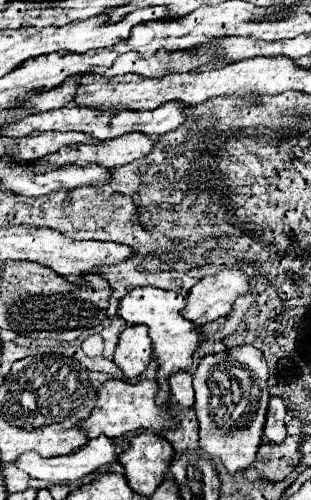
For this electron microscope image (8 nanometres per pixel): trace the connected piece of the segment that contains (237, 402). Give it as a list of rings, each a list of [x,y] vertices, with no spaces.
[[[241,345],[225,353],[207,355],[201,359],[193,375],[195,413],[199,419],[199,449],[225,465],[229,475],[247,469],[261,445],[265,413],[269,403],[267,393],[267,363],[259,349]]]

